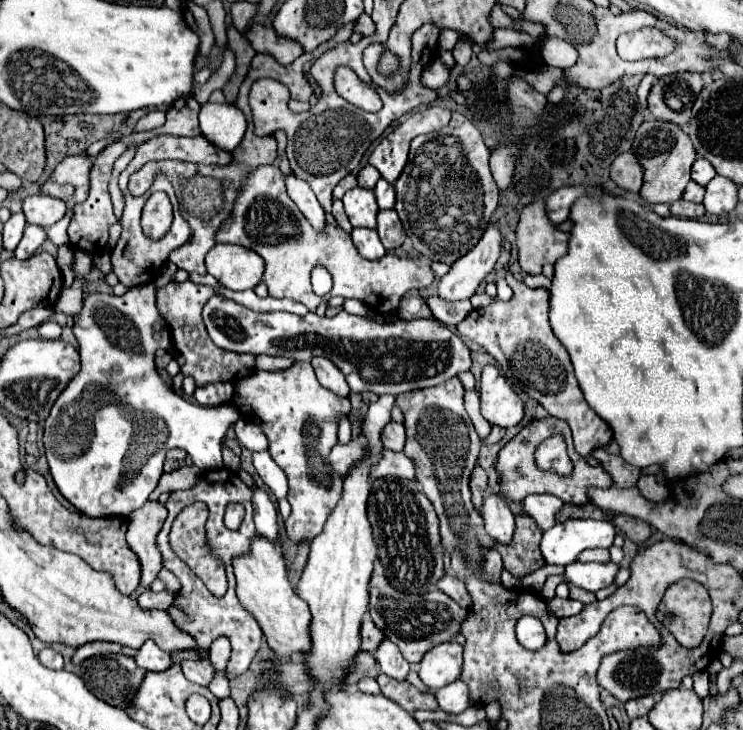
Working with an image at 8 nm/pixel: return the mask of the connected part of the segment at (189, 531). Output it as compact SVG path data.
M205 503L187 505L173 521L173 527L171 527L171 533L169 533L169 545L175 551L175 555L183 563L187 563L191 567L191 571L207 585L207 589L213 595L221 597L227 591L227 579L225 579L223 565L209 553L209 549L205 545L205 521L207 521L207 515L209 515L209 509L207 509Z

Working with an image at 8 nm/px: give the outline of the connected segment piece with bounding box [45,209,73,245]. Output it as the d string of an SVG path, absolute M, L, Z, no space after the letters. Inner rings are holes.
M69 209L61 221L57 221L57 223L51 225L49 229L45 229L47 237L49 237L55 245L69 243L69 239L67 239L67 225L69 225L69 221L71 221L71 213L73 213L73 209Z

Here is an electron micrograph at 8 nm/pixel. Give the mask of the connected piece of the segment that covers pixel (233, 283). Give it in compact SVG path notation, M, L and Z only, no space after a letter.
M217 243L207 253L207 273L233 291L253 289L263 277L263 259L241 245Z

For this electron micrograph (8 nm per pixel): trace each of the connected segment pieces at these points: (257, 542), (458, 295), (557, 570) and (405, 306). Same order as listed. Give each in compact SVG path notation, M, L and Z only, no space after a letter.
M255 535L251 539L249 553L233 557L233 573L237 579L237 597L241 605L247 611L251 611L251 615L259 621L267 637L267 643L275 651L275 655L289 657L293 651L297 653L307 651L311 645L311 639L309 639L311 613L309 613L309 607L297 597L297 593L293 591L287 579L285 559L281 551L265 537Z
M493 217L475 249L465 253L465 257L459 257L451 265L451 271L439 281L439 297L447 301L469 299L477 291L481 281L485 281L485 277L495 269L501 253L501 243L503 237L499 223Z
M547 564L544 567L536 570L535 572L523 577L521 580L521 584L525 589L539 592L544 586L546 579L550 575L561 575L563 573L563 566Z
M407 291L399 305L399 315L403 319L431 319L431 311L417 291Z

